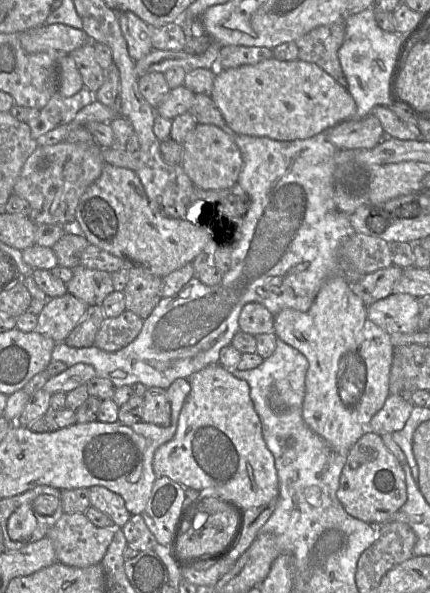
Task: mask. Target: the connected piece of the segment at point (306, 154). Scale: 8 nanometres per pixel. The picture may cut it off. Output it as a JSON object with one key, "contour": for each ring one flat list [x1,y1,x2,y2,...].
{"contour":[[227,124,220,128,232,137,240,149,243,167,236,188,250,198,250,206,241,223,229,225,226,243,229,243,231,266,223,274,221,282,207,286,194,276,176,295,163,297,153,312,144,319,136,339,116,352,106,352,94,345,73,348,67,346,64,340,54,346,52,361,62,361,68,367,77,363,89,364,94,367,98,377,109,379,116,388,142,383,147,388,159,387,166,390,176,379,188,378,209,365,219,363,220,350,229,345,239,331,239,315,246,304,260,303,273,316,283,309,306,312,329,278,344,277,353,283,362,277,340,260,340,246,354,234,354,230,349,216,339,212,334,203,337,169,334,155,338,148,330,142,328,130,307,139,279,141,239,134]]}

